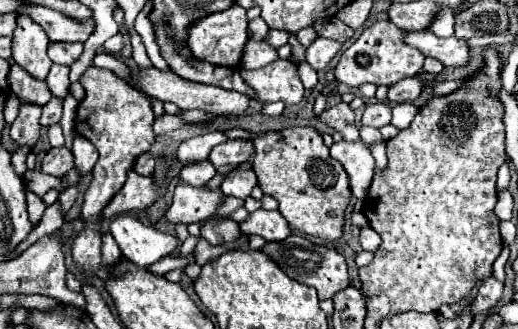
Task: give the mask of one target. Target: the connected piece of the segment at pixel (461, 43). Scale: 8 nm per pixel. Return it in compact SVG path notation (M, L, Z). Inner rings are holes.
M419 30L419 32L409 32L405 36L405 42L409 42L409 46L419 48L425 56L437 58L443 66L467 66L471 60L467 40L455 36L437 38L429 30Z

